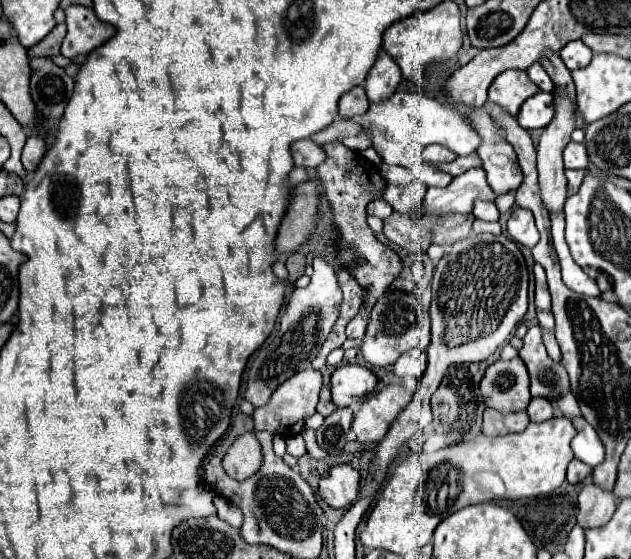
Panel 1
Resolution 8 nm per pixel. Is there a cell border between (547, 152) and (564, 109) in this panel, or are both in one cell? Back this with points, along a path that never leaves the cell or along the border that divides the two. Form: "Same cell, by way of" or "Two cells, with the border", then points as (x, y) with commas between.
Same cell, by way of (562, 132)

